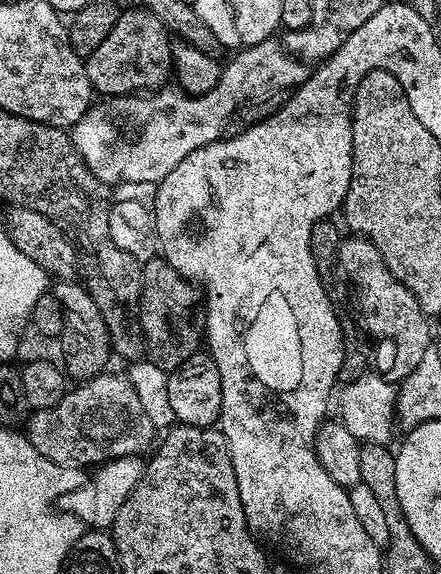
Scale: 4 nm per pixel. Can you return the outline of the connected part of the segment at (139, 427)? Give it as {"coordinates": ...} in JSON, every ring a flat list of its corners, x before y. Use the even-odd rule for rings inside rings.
{"coordinates":[[103,372,73,387,77,389,70,388,55,407,30,412,23,432,39,455,56,465,96,467,120,457,150,452,154,444,153,421,136,387,123,374,113,372]]}

